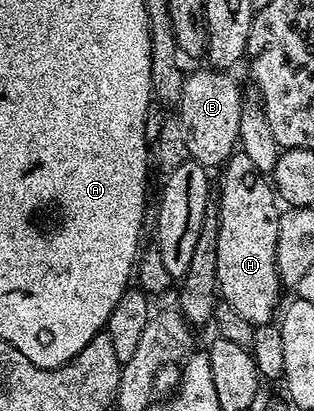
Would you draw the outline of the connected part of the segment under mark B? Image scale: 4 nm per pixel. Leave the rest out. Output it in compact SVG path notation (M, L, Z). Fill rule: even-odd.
M225 69L189 71L183 81L183 93L179 104L179 120L189 150L189 158L206 169L220 168L239 143L239 117L241 116L241 87Z

